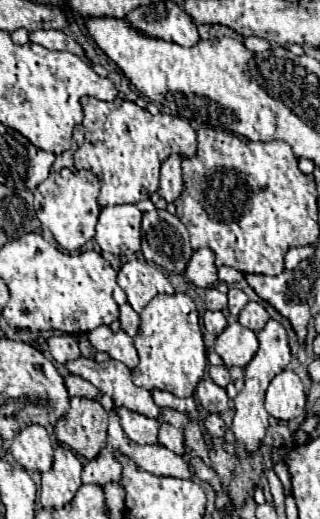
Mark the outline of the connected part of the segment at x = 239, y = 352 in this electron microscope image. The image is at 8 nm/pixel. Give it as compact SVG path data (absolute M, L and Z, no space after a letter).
M238 321L230 323L216 337L214 351L222 357L226 367L246 367L258 351L256 333L242 327Z

